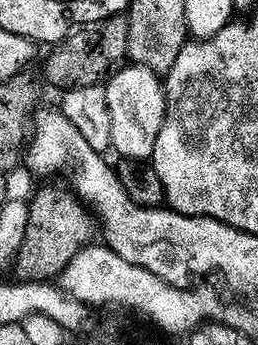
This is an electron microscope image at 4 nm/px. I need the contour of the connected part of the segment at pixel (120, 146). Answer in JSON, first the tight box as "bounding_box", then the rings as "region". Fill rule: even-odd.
{"bounding_box":[104,63,166,161],"region":[[[127,63],[104,85],[110,120],[110,144],[119,158],[146,161],[154,156],[156,135],[166,114],[166,96],[159,74],[141,63]]]}

